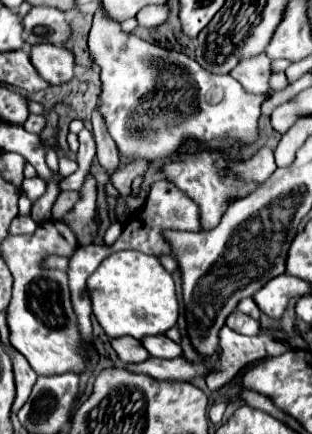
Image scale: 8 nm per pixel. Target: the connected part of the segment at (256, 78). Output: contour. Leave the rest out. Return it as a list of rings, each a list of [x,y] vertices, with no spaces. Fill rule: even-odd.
[[[259,53],[251,59],[243,59],[235,69],[233,69],[233,79],[237,79],[247,93],[257,93],[257,95],[267,95],[269,99],[263,101],[261,113],[269,115],[277,105],[283,101],[291,99],[293,93],[275,93],[269,87],[269,77],[271,77],[271,59],[265,53]]]

